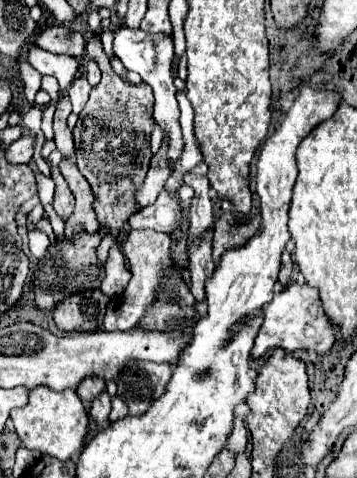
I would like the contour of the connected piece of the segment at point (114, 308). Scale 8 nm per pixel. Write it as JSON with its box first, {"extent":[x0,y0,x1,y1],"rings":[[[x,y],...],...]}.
{"extent":[104,230,174,330],"rings":[[[130,230],[126,244],[124,244],[124,254],[130,262],[132,270],[132,280],[128,288],[118,296],[112,298],[104,316],[104,330],[130,330],[134,328],[146,314],[152,302],[156,300],[156,294],[162,286],[162,278],[174,268],[172,258],[170,258],[170,236],[156,232],[156,230]]]}

